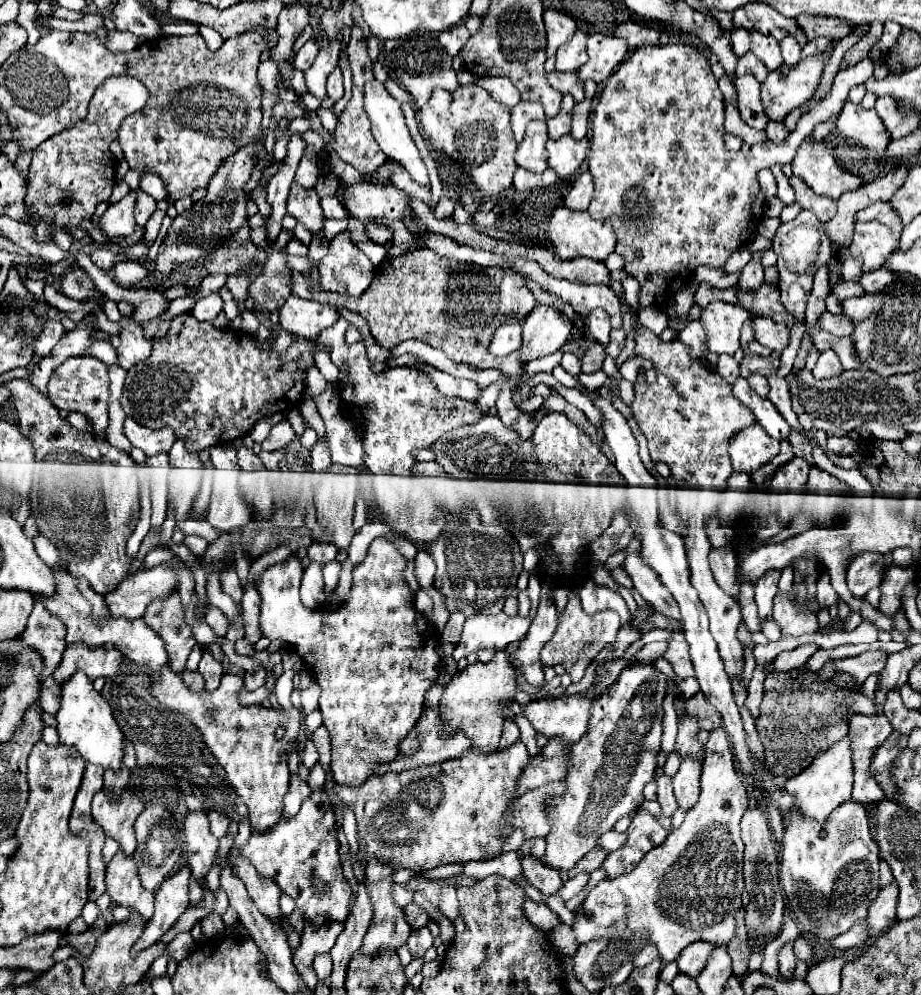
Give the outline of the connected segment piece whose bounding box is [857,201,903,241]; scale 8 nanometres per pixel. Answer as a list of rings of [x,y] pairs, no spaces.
[[[879,201],[879,203],[875,203],[875,205],[871,205],[871,207],[863,209],[863,211],[859,211],[859,213],[857,213],[857,219],[859,219],[859,221],[873,221],[873,219],[875,219],[875,221],[891,227],[895,239],[899,241],[903,223],[901,223],[901,217],[899,217],[895,211],[891,211],[891,209],[893,209],[893,207],[891,207],[889,203],[881,203],[881,201]]]

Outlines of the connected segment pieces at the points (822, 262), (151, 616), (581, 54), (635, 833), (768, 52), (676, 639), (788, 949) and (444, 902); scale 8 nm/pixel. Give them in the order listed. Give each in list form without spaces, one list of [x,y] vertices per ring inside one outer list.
[[[801,211],[801,215],[791,223],[781,223],[777,229],[777,235],[773,239],[773,251],[777,253],[777,269],[779,269],[779,291],[781,301],[787,307],[789,313],[795,313],[793,317],[797,321],[805,321],[805,303],[813,287],[813,275],[819,267],[829,265],[831,261],[831,241],[821,231],[819,233],[819,221],[815,225],[815,217],[809,211]]]
[[[175,591],[173,595],[169,595],[169,599],[155,599],[153,603],[149,603],[143,621],[163,639],[165,649],[169,651],[169,665],[175,673],[181,673],[197,641],[191,627],[187,627],[185,623],[179,593]]]
[[[577,31],[563,47],[557,49],[557,71],[579,71],[587,61],[587,35]]]
[[[637,811],[629,829],[627,829],[627,835],[629,835],[627,845],[623,849],[617,849],[617,851],[609,853],[609,857],[601,865],[601,869],[607,871],[609,879],[633,871],[633,867],[653,847],[659,847],[667,839],[669,831],[663,829],[651,813]]]
[[[751,31],[751,53],[755,53],[769,71],[775,71],[783,65],[779,43],[771,39],[769,35],[761,35],[757,31]]]
[[[681,631],[673,633],[673,639],[669,641],[669,649],[665,653],[665,659],[673,665],[673,671],[681,681],[695,677],[691,655],[689,655],[689,645],[685,643],[685,635]]]
[[[791,941],[779,949],[779,973],[785,979],[791,979],[795,967],[797,967],[797,957],[793,955],[793,941]]]
[[[443,887],[441,889],[437,909],[449,919],[455,919],[459,915],[459,903],[457,903],[457,895],[455,895],[455,887]]]

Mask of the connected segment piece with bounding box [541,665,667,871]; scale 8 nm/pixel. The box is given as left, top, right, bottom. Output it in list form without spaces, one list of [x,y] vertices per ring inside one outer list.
[[[653,665],[625,667],[609,689],[597,697],[589,717],[589,731],[577,743],[569,745],[567,789],[561,795],[547,797],[547,817],[551,831],[545,837],[547,851],[541,863],[551,869],[569,871],[585,857],[597,839],[607,833],[621,817],[631,815],[643,803],[643,787],[653,781],[657,755],[661,749],[663,697],[667,677]]]

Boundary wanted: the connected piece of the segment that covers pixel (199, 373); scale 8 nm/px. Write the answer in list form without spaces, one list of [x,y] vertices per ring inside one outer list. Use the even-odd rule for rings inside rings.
[[[191,313],[173,319],[165,339],[153,343],[153,353],[147,361],[137,363],[127,371],[125,391],[121,407],[127,417],[133,417],[139,425],[149,429],[171,427],[177,437],[185,439],[189,451],[203,451],[213,445],[223,445],[241,435],[247,435],[257,421],[267,419],[275,413],[299,407],[307,383],[307,371],[315,365],[313,347],[309,341],[295,337],[285,353],[275,353],[275,335],[259,341],[253,335],[243,333],[237,337],[233,327],[213,327],[211,323],[199,323]]]

